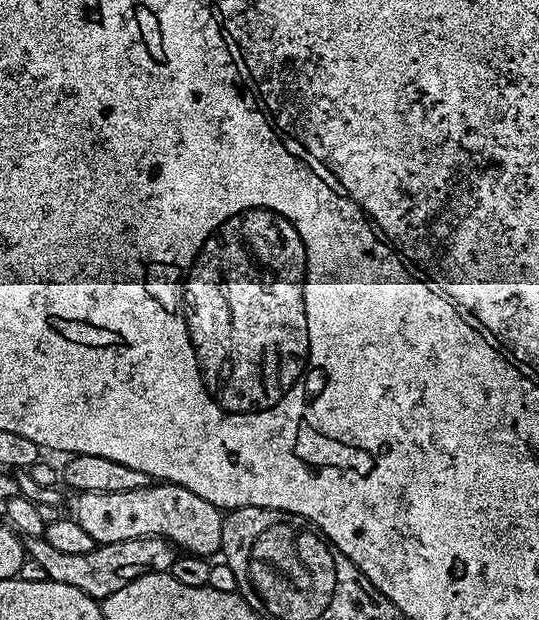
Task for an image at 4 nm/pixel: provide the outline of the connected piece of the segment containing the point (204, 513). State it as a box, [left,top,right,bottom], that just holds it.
[74,482,224,558]

